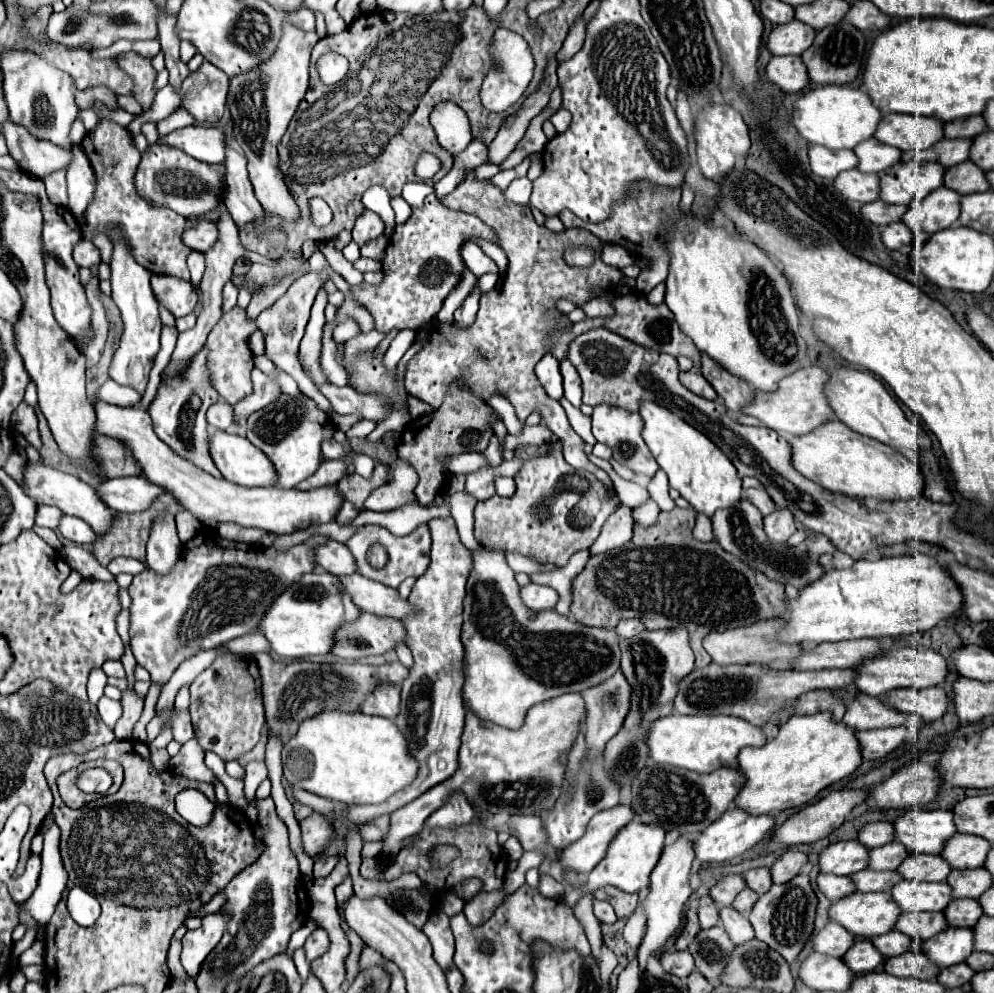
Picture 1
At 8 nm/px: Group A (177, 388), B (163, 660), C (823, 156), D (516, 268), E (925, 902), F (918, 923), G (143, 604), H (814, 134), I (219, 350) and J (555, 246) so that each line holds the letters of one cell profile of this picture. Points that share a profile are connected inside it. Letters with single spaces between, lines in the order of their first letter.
A
B G
C
D J
E
F
H
I

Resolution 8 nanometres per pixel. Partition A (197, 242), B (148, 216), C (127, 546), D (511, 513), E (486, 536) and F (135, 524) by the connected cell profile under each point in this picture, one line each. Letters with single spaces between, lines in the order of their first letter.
A
B
C F
D E

